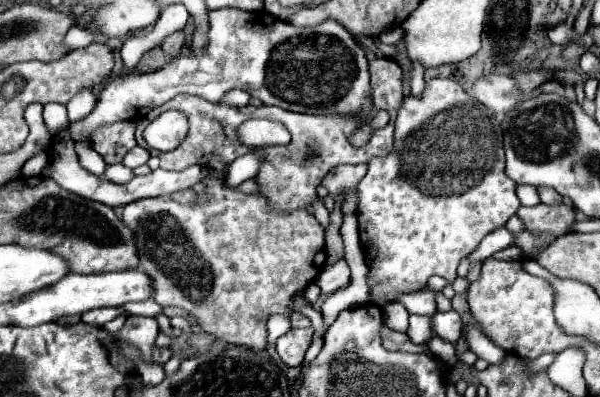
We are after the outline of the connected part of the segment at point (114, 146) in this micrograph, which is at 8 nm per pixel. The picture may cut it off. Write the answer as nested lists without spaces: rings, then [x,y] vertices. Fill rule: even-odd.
[[[116,122],[112,126],[98,128],[92,134],[92,146],[106,160],[106,164],[122,162],[126,152],[136,146],[134,124],[132,122]]]

